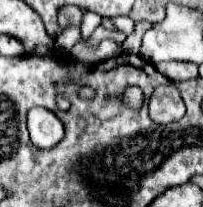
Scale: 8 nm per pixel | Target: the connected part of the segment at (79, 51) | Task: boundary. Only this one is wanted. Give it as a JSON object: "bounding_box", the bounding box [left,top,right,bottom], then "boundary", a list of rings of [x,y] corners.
{"bounding_box":[71,36,122,63],"boundary":[[[81,36],[79,43],[73,45],[71,49],[73,57],[81,57],[83,61],[89,61],[89,63],[100,63],[122,53],[122,44],[112,39],[102,40],[96,49],[88,47],[88,39],[88,37]]]}

